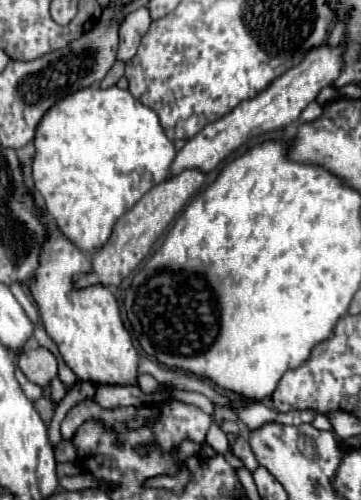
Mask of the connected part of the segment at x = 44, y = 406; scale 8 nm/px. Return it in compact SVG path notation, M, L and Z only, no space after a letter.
M44 388L44 396L42 396L40 400L36 400L34 404L36 404L36 410L40 412L40 416L44 418L44 422L46 422L46 424L50 424L50 418L52 418L54 408L56 408L56 406L50 402L50 390L48 390L48 388Z

